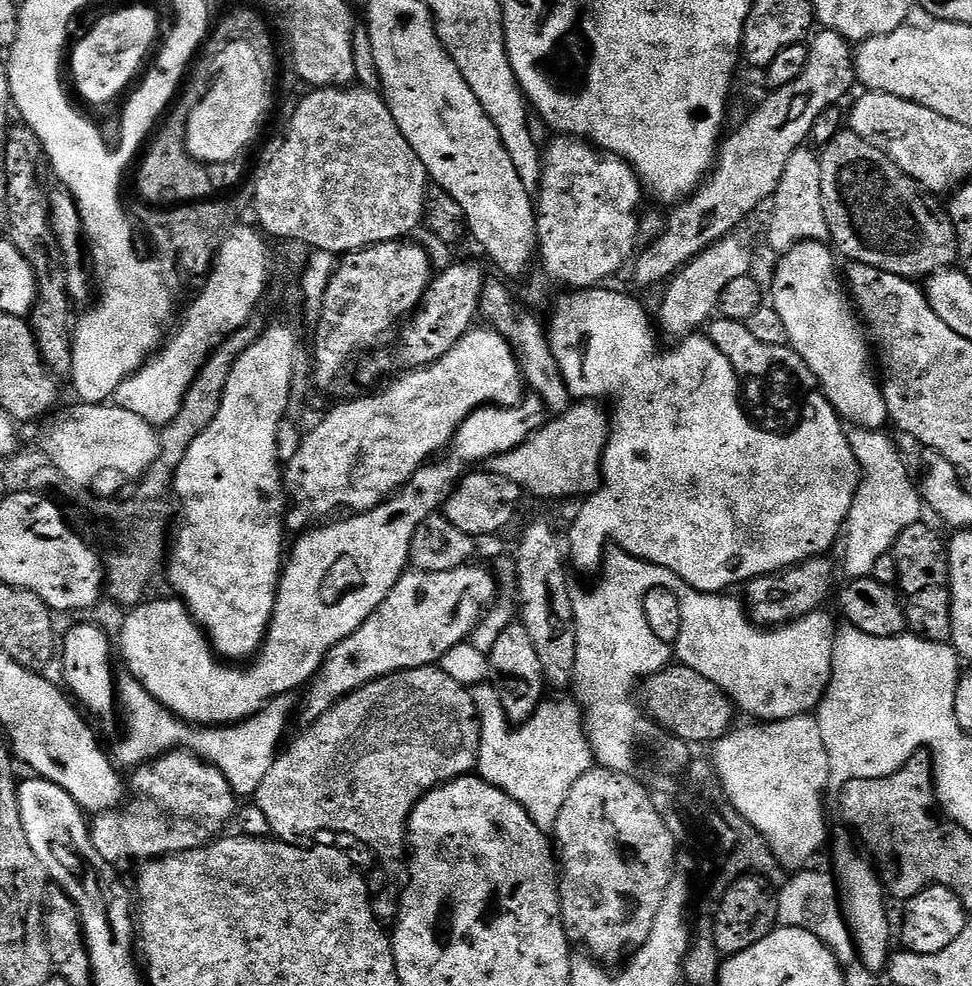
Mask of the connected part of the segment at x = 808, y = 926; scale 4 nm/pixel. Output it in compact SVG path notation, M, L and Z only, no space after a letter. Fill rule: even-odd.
M800 870L793 878L785 879L784 887L779 889L776 896L776 914L779 923L785 928L801 928L819 938L828 949L836 955L841 965L848 966L856 956L856 946L852 943L852 930L848 927L847 919L842 911L842 905L838 899L838 889L831 871L808 872L812 870Z

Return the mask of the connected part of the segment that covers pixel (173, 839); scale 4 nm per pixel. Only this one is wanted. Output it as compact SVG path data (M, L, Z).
M187 750L167 752L157 760L149 760L148 763L135 769L131 776L130 792L131 795L132 792L136 795L138 802L134 808L125 807L123 810L99 813L90 824L94 846L98 854L102 854L102 858L106 858L106 862L110 865L121 866L120 864L132 863L135 865L137 862L156 860L160 856L203 848L219 833L216 831L236 815L238 797L232 791L230 782L226 782L220 770Z

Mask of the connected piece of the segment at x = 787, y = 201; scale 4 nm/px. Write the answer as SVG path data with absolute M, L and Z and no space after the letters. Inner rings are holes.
M805 146L790 154L786 170L778 182L778 190L772 196L770 209L772 217L768 220L768 244L776 254L789 252L796 244L806 240L829 239L826 226L826 210L822 210L822 170L819 155L811 147Z

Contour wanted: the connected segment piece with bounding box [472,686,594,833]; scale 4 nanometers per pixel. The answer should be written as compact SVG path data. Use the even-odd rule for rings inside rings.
M480 686L472 692L472 700L476 704L476 719L480 722L480 749L476 751L476 768L481 780L493 784L498 790L510 794L530 818L534 818L534 826L538 830L551 833L558 822L558 814L562 814L562 805L566 802L566 794L570 794L570 786L582 778L594 766L592 747L588 734L584 731L582 709L575 699L545 699L525 724L513 726L506 719L500 707L500 693L495 687Z

